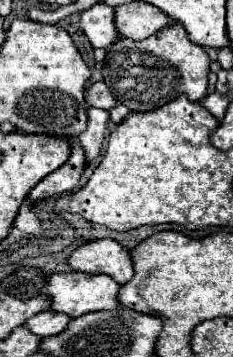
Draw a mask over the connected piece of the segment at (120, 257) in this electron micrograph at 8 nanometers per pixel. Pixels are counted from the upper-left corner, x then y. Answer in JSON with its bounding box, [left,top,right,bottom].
[68,239,134,285]

